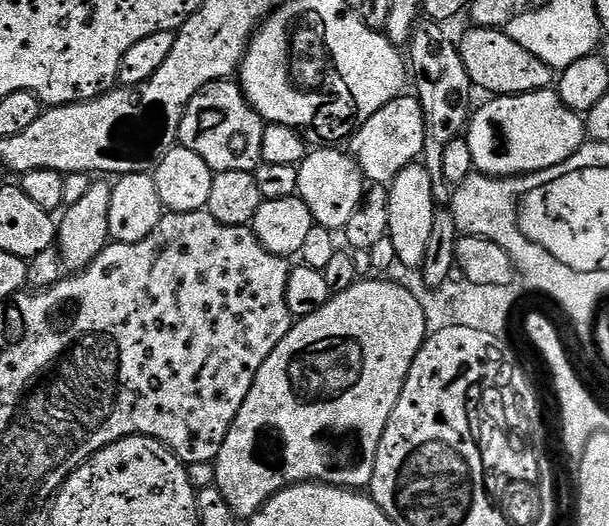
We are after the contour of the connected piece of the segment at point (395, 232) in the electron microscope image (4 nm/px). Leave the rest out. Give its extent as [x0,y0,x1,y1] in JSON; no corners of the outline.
[386,164,437,267]

